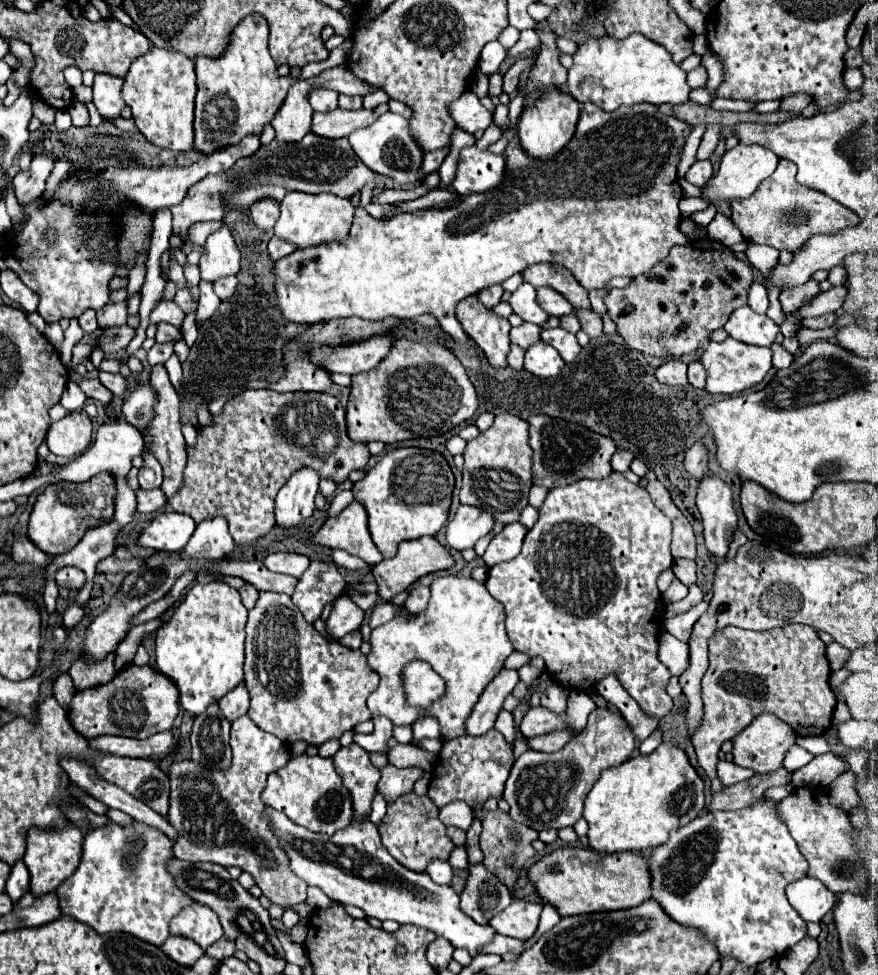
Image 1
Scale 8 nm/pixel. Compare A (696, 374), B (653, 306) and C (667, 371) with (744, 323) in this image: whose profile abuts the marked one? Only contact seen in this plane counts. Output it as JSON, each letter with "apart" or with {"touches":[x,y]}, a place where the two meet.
{"A":"apart","B":{"touches":[731,313]},"C":"apart"}

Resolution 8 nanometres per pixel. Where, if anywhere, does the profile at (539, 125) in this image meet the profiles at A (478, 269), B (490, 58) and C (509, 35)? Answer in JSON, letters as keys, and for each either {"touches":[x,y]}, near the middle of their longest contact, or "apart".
{"A":{"touches":[560,151]},"B":"apart","C":"apart"}

